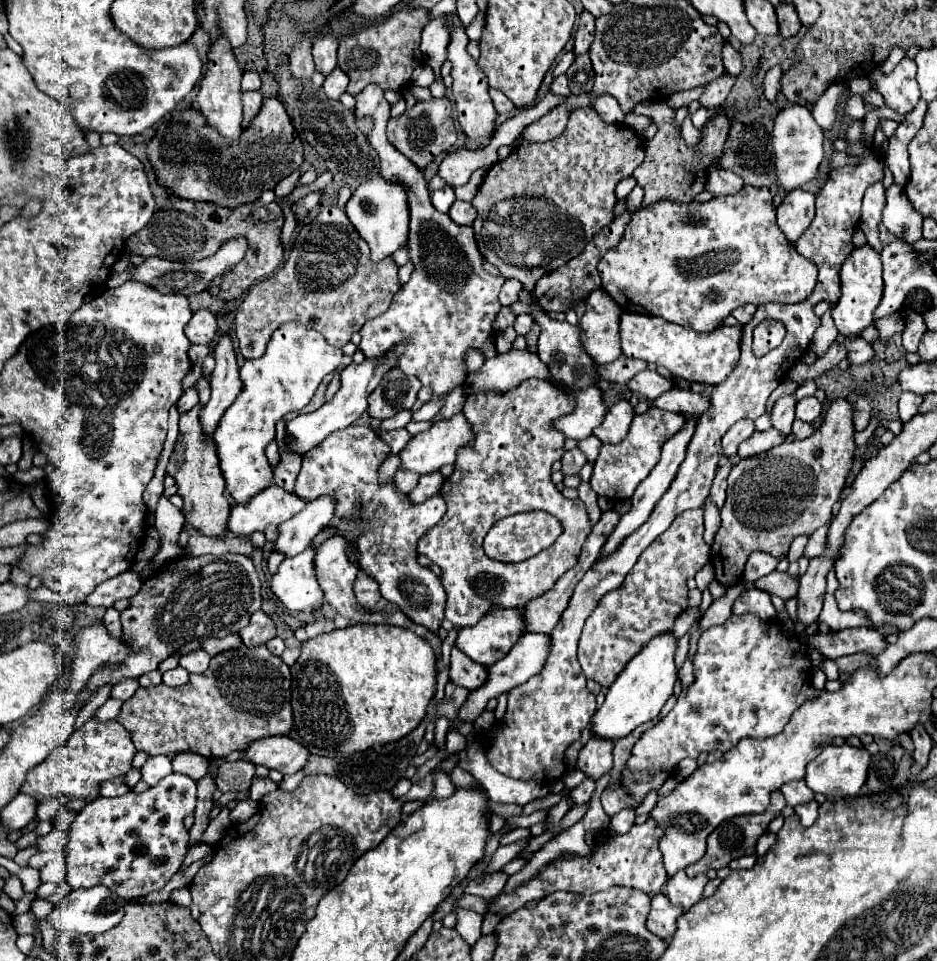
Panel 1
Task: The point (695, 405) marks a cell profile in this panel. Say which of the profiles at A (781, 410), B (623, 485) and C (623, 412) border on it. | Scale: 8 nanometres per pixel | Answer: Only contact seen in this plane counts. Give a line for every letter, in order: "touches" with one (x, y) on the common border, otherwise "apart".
A: apart
B: touches (667, 410)
C: apart

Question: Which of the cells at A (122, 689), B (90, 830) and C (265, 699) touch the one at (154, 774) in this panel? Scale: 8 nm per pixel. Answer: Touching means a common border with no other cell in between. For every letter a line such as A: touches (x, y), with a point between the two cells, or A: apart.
A: apart
B: touches (161, 779)
C: touches (159, 754)

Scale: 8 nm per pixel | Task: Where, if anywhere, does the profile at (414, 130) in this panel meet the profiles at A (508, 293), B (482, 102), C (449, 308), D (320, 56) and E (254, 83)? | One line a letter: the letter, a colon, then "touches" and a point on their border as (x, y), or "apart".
A: apart
B: touches (453, 110)
C: touches (398, 149)
D: apart
E: apart

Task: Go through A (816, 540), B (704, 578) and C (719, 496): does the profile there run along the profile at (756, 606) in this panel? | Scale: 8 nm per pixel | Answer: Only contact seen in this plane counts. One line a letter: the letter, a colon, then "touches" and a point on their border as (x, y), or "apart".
A: apart
B: apart
C: apart

